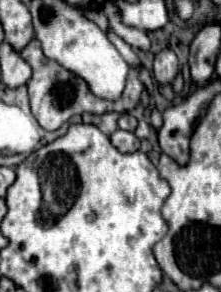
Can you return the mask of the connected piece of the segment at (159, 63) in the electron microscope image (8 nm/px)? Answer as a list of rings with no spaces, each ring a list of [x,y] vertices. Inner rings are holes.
[[[163,49],[161,53],[155,55],[153,77],[157,79],[157,83],[161,83],[161,85],[169,85],[169,83],[173,83],[177,71],[179,71],[179,63],[177,63],[177,55],[175,55],[173,51]]]

